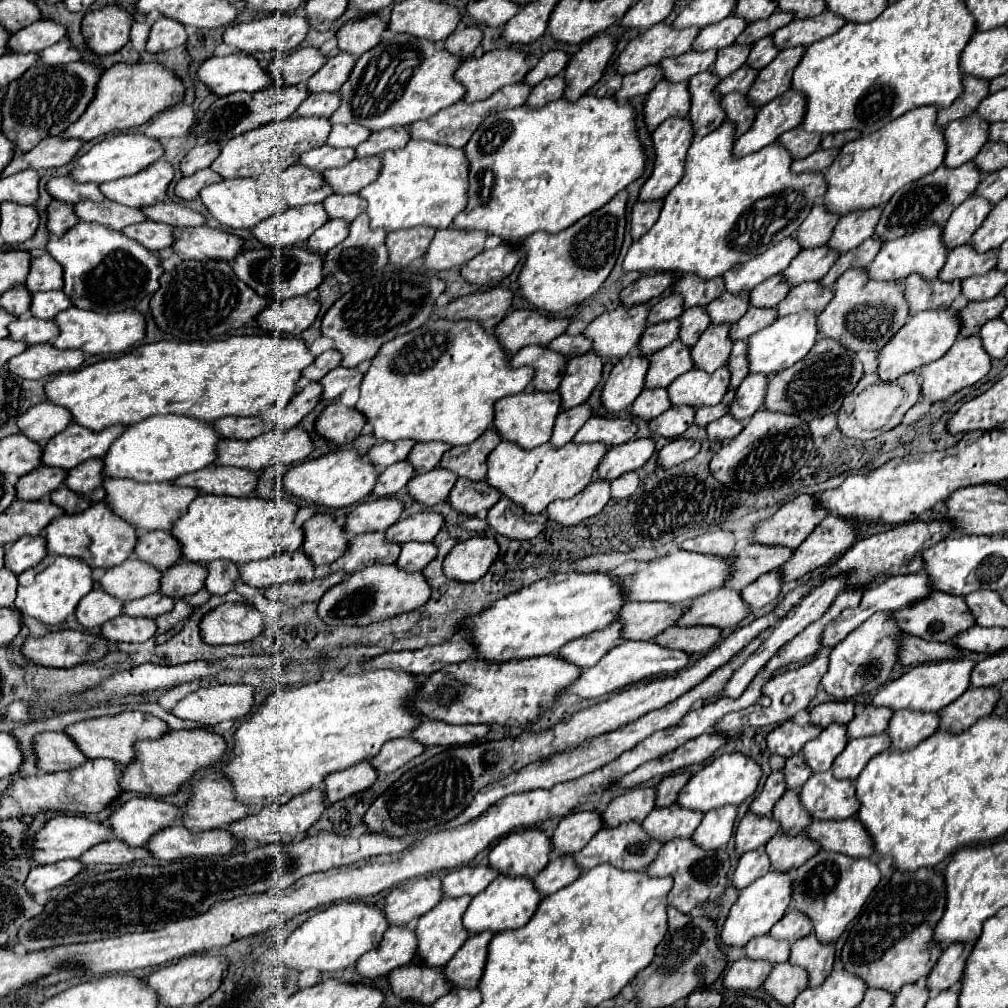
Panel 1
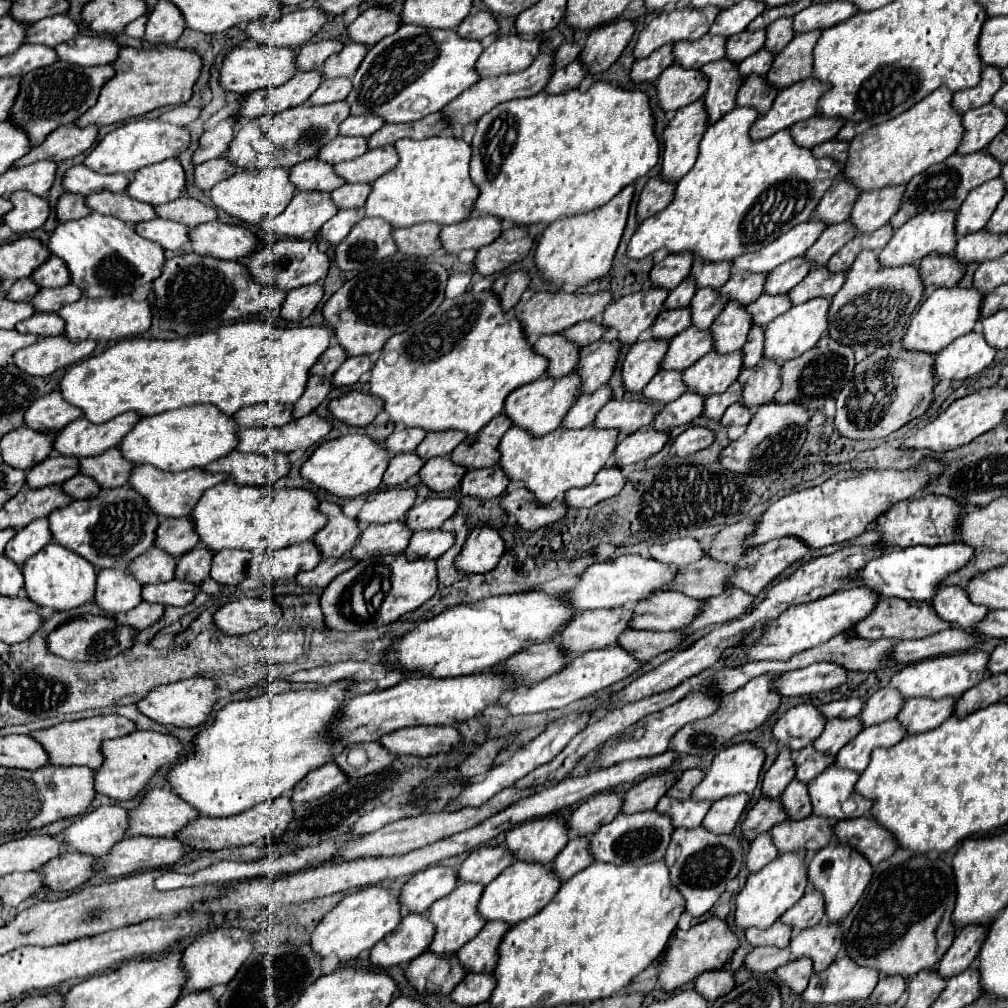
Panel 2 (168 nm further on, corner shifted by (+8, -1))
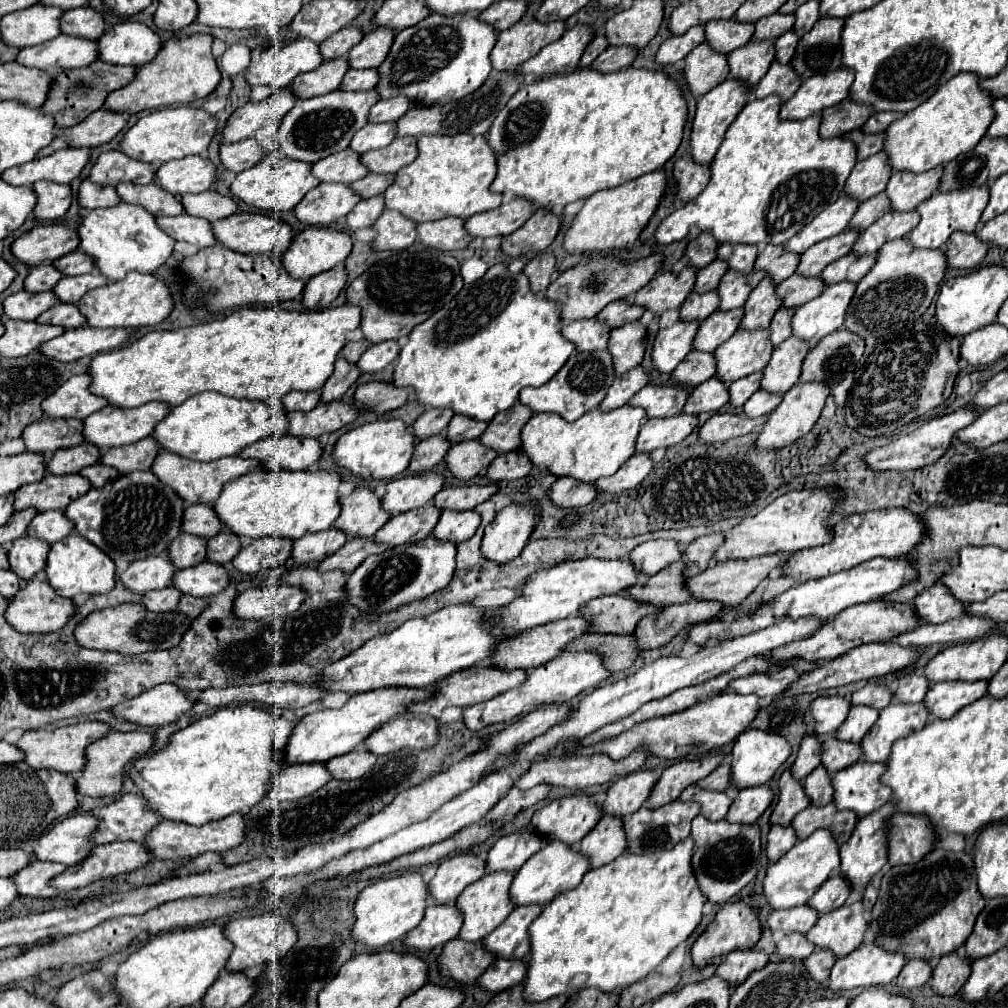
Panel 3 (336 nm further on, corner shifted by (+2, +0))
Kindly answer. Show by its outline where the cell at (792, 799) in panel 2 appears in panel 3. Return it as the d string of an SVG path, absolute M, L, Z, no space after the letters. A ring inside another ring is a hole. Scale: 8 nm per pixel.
M825 766L815 768L803 782L807 796L811 798L813 806L825 806L833 800L833 784L829 778L829 772L825 772Z

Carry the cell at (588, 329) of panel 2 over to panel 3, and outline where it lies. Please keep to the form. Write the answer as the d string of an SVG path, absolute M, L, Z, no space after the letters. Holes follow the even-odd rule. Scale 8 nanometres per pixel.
M623 300L623 302L613 302L609 304L601 314L599 318L603 318L611 328L617 328L617 326L623 326L627 322L635 322L643 316L645 310L641 310L641 306L633 306L633 302L629 300Z

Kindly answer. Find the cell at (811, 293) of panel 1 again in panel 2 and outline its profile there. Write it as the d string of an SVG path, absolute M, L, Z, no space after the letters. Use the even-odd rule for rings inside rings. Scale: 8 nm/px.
M827 267L811 269L805 275L805 279L787 293L789 301L791 301L791 305L799 305L799 303L805 303L815 297L831 299L839 291L839 287L843 285L843 279L845 279L845 273L833 275L827 271Z

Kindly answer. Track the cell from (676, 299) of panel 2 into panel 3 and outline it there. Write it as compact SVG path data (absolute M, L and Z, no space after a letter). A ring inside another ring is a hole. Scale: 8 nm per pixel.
M715 260L709 266L701 268L697 274L697 284L695 284L695 292L709 292L715 290L723 278L723 274L729 270L725 260Z

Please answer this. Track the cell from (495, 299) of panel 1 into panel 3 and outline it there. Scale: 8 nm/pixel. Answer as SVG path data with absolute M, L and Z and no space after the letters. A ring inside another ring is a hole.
M541 252L529 260L525 266L525 274L531 280L531 288L539 294L545 294L551 284L551 274L555 272L555 256L551 252Z

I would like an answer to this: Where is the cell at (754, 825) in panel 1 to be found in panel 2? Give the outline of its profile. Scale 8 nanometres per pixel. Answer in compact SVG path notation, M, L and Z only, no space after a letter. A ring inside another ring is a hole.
M761 797L745 815L741 823L741 837L745 841L753 841L761 833L769 833L773 825L787 821L787 815L779 801L771 801Z

